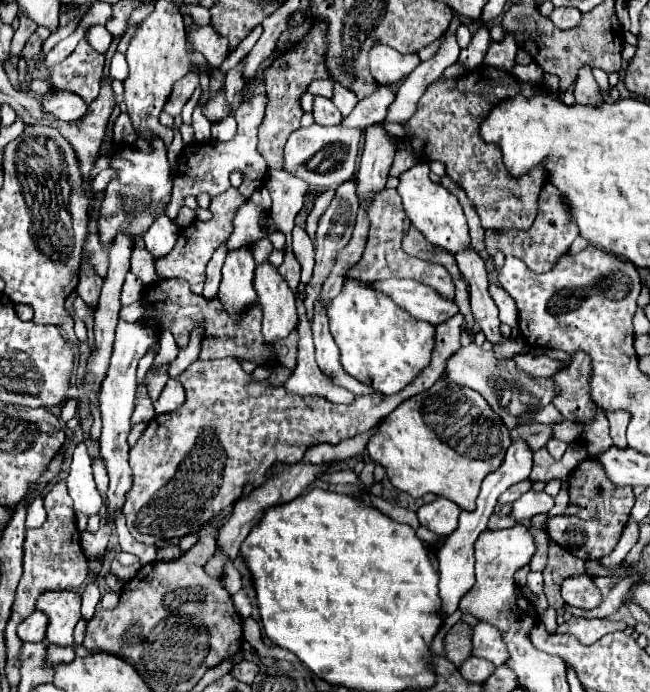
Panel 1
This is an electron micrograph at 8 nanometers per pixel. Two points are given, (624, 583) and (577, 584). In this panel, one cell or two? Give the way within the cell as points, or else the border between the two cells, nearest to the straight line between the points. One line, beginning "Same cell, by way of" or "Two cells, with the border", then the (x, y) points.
Two cells, with the border (571, 608), (582, 608), (585, 610), (592, 610), (601, 605), (600, 590), (596, 587), (596, 585), (594, 585), (591, 576)

